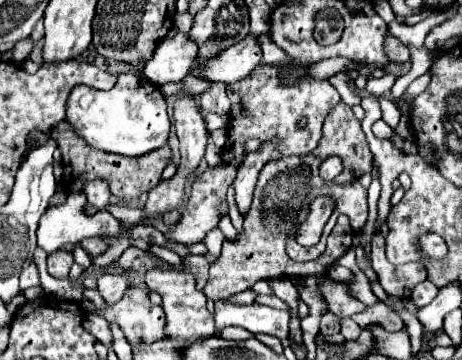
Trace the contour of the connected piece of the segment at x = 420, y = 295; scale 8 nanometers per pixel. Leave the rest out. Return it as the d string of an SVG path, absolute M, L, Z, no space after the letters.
M426 279L414 287L414 291L410 293L410 299L416 307L424 307L436 297L436 293L438 293L438 287Z

